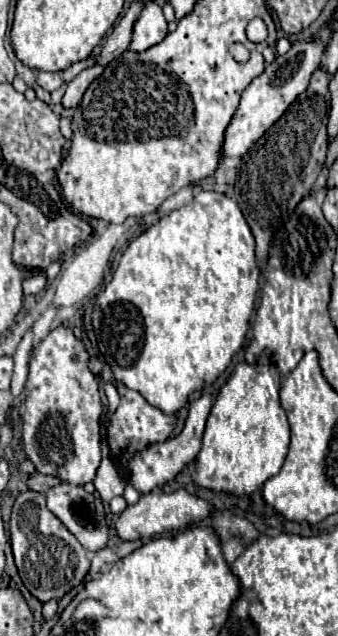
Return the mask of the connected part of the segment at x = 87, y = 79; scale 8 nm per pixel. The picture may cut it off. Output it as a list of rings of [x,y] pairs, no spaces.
[[[91,65],[91,67],[87,67],[85,71],[81,71],[71,83],[67,83],[67,91],[65,91],[63,99],[61,99],[61,105],[63,105],[65,109],[75,109],[75,107],[81,103],[83,93],[87,91],[89,83],[91,83],[95,77],[99,77],[101,71],[103,71],[103,67],[99,67],[99,65]]]

